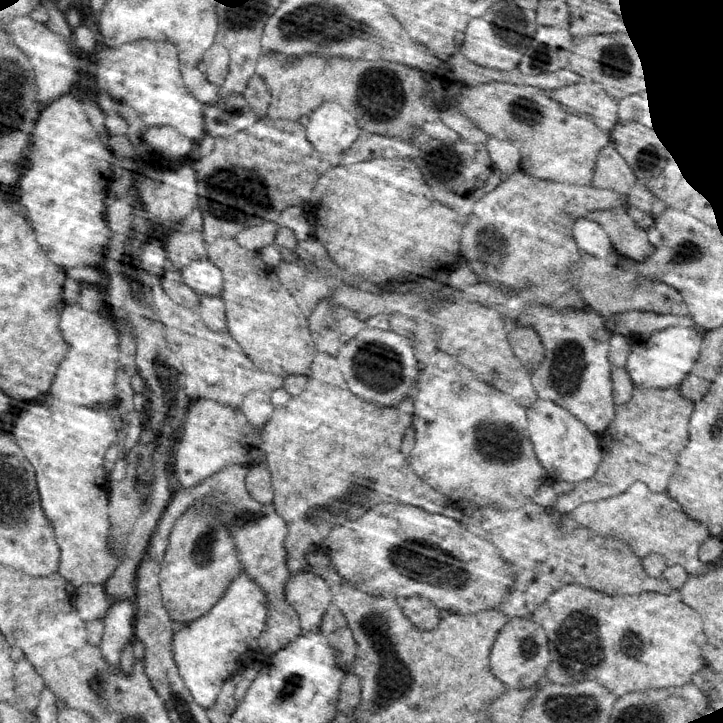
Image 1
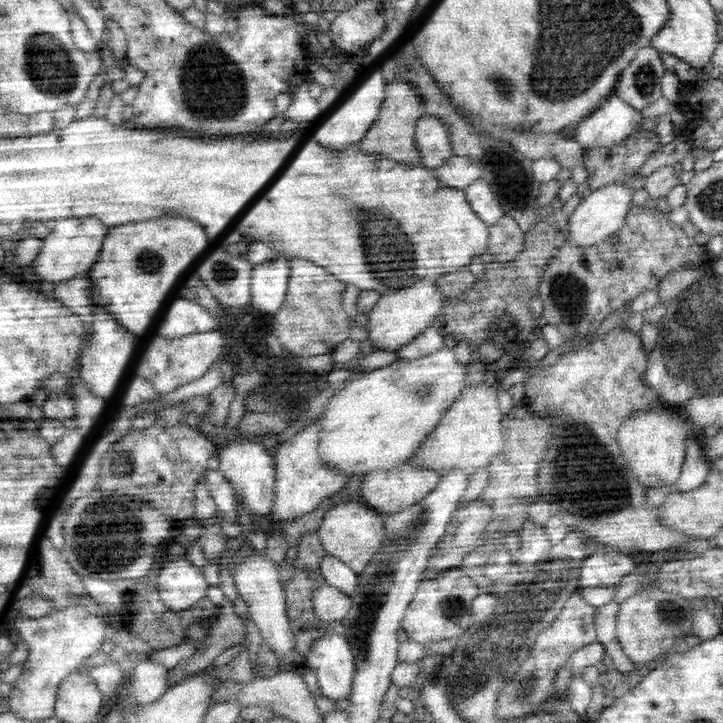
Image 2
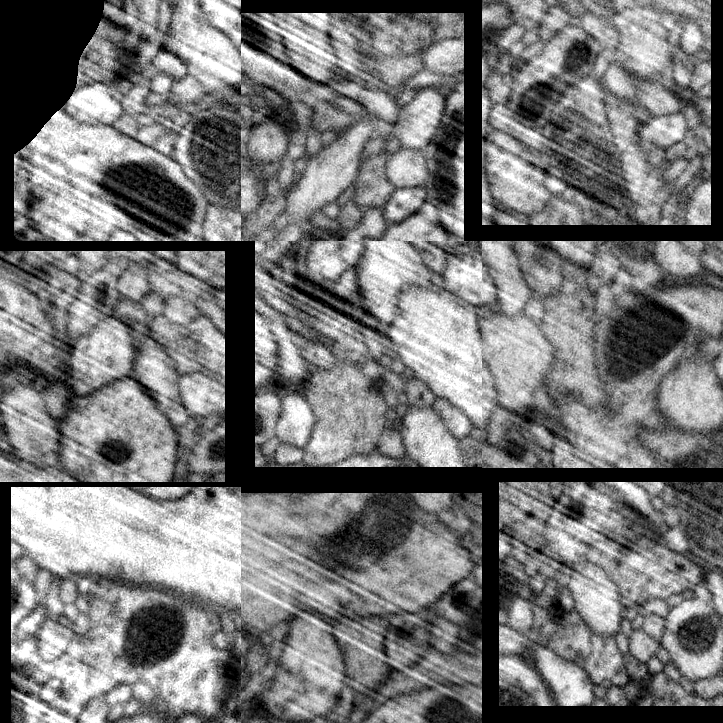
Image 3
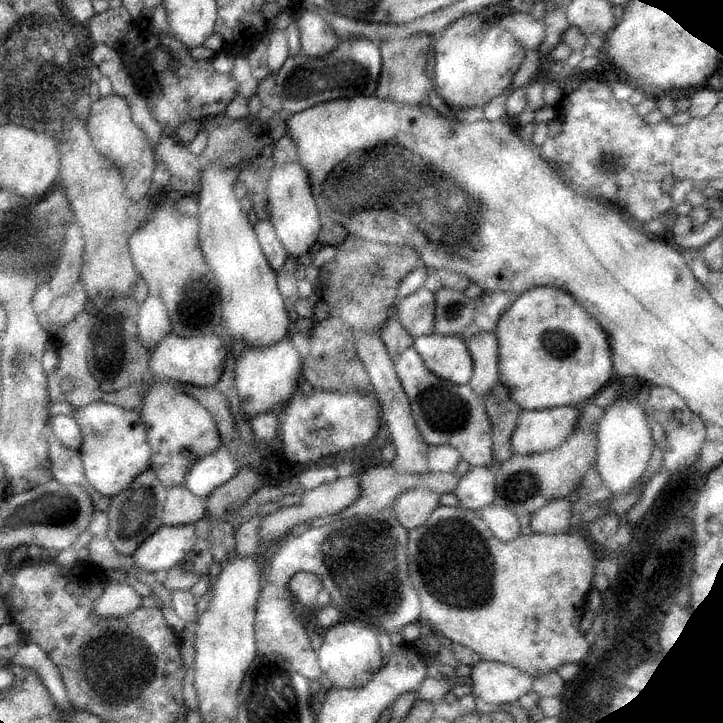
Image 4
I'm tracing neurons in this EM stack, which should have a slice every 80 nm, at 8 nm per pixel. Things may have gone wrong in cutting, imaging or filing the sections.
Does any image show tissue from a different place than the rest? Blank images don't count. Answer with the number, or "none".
1

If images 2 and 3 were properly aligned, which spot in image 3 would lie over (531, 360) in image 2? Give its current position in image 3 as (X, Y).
(551, 433)

